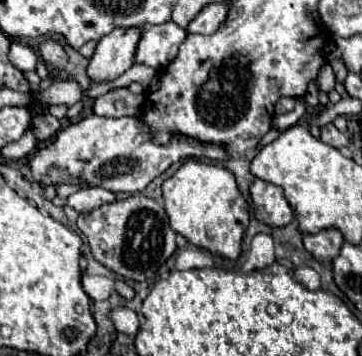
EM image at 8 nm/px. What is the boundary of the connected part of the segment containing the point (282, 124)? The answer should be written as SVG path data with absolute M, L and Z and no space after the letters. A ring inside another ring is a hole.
M297 99L297 105L293 111L287 114L276 114L273 117L271 127L278 130L279 132L293 126L305 113L305 99Z

